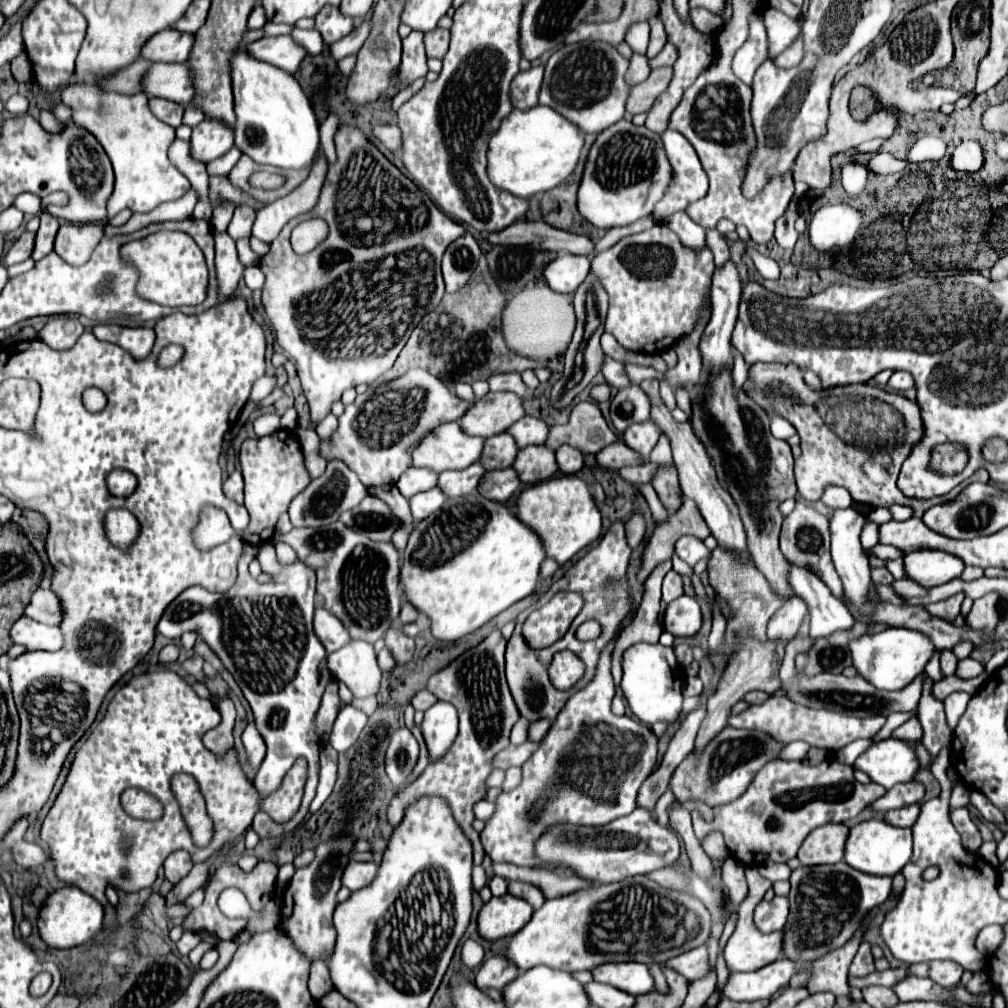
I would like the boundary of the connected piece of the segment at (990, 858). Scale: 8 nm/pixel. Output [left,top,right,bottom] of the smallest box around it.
[979,841,999,867]

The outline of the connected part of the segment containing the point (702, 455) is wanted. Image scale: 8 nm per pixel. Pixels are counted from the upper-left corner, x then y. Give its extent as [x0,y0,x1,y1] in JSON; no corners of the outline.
[641,379,749,553]

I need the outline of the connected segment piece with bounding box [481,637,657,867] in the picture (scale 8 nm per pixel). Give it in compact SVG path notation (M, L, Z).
M617 637L601 649L595 677L571 695L541 747L523 763L521 785L499 795L497 809L481 831L481 843L493 863L543 865L533 857L533 847L547 825L559 821L607 825L635 809L637 791L657 763L657 737L651 727L627 715L617 717L611 713L611 699L615 695L611 655L615 643Z

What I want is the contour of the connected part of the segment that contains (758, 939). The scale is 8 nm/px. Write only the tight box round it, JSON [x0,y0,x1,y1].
[723,865,783,971]

